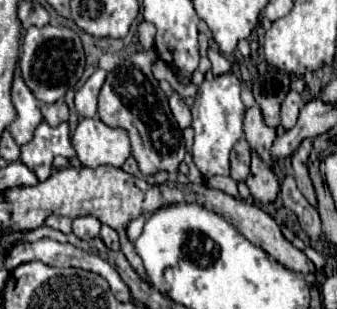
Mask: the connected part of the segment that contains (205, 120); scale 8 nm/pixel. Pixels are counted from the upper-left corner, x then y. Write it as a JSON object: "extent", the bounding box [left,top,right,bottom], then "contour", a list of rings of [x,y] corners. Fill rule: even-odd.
{"extent":[191,73,245,179],"contour":[[[225,73],[215,77],[211,83],[203,83],[199,89],[199,97],[195,107],[191,109],[195,129],[195,143],[193,143],[193,161],[205,179],[215,175],[229,175],[229,153],[233,145],[243,135],[243,113],[245,105],[241,101],[241,85],[233,73]]]}

